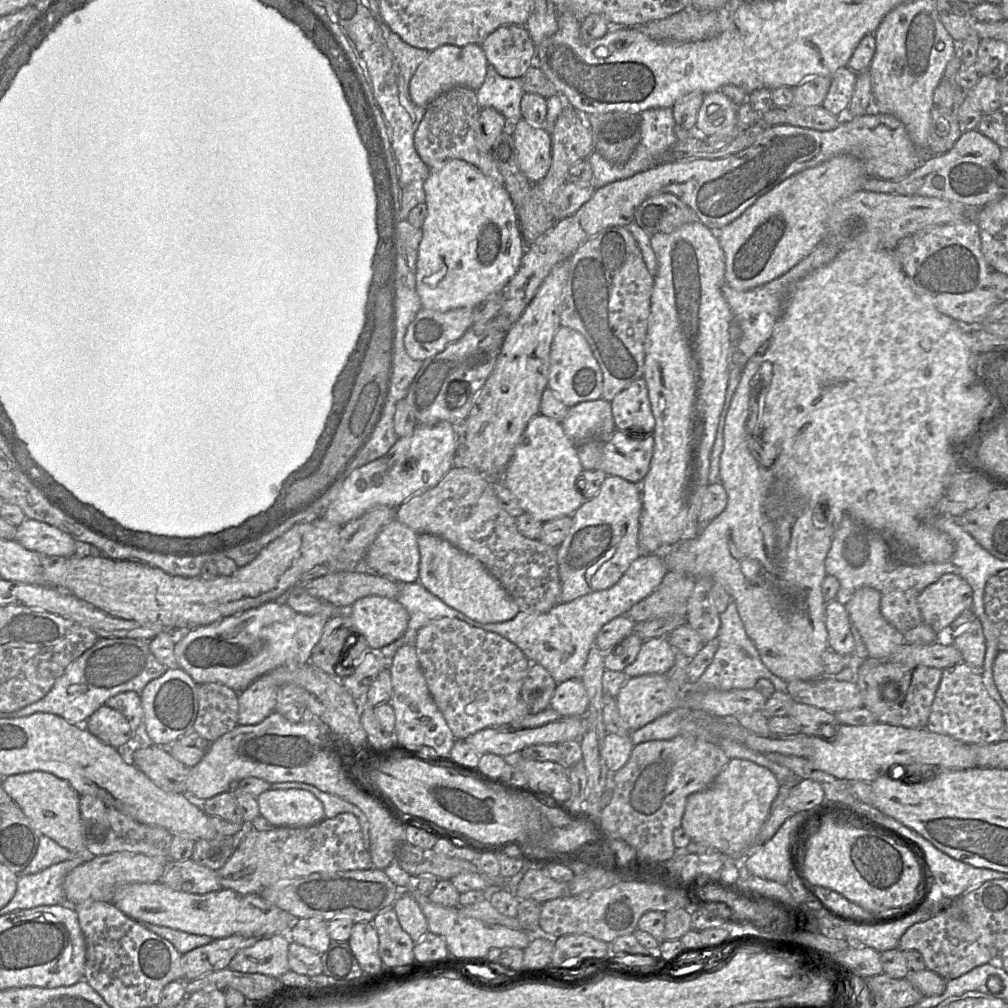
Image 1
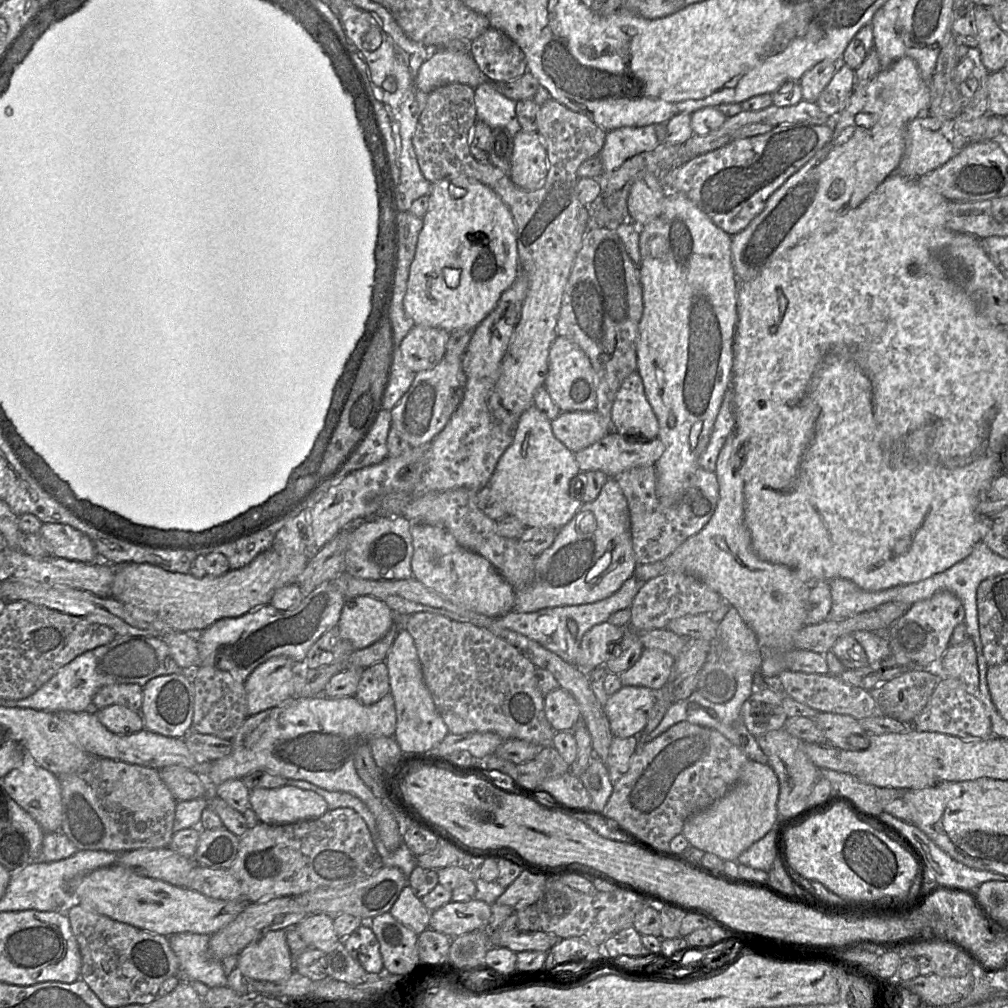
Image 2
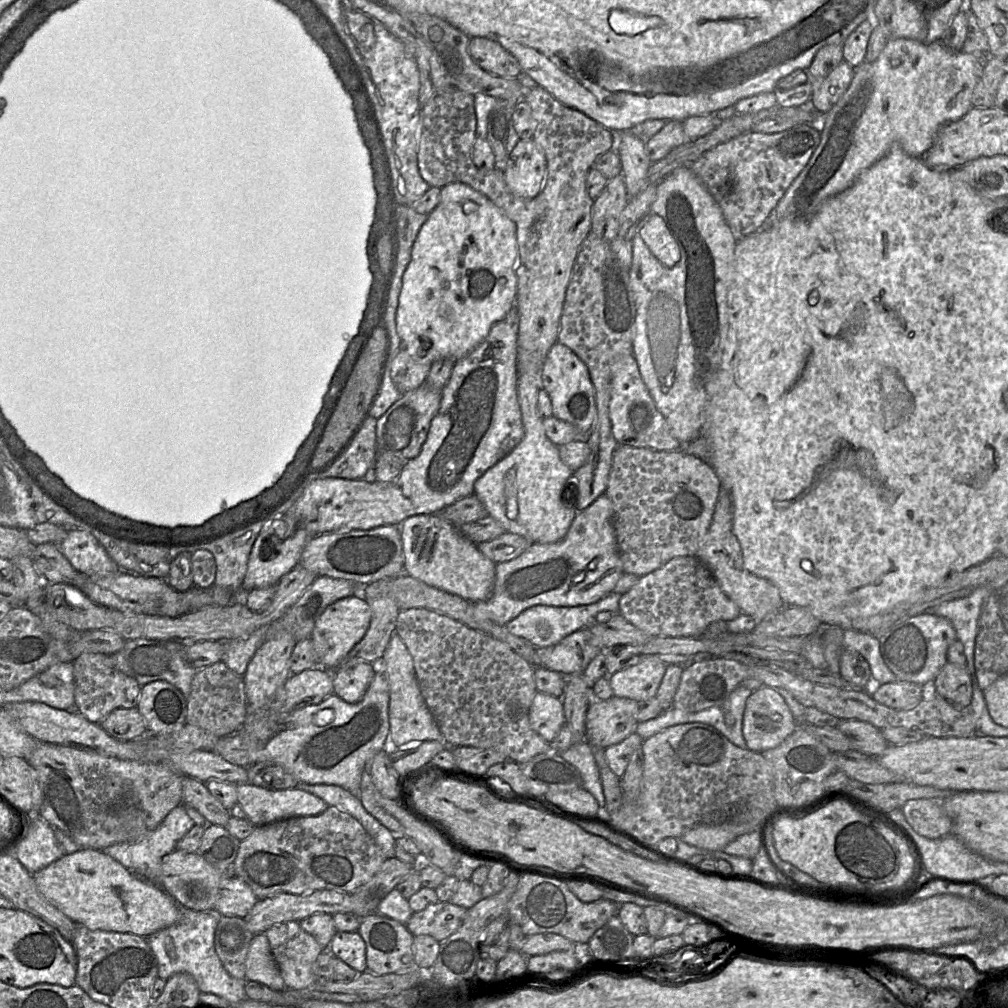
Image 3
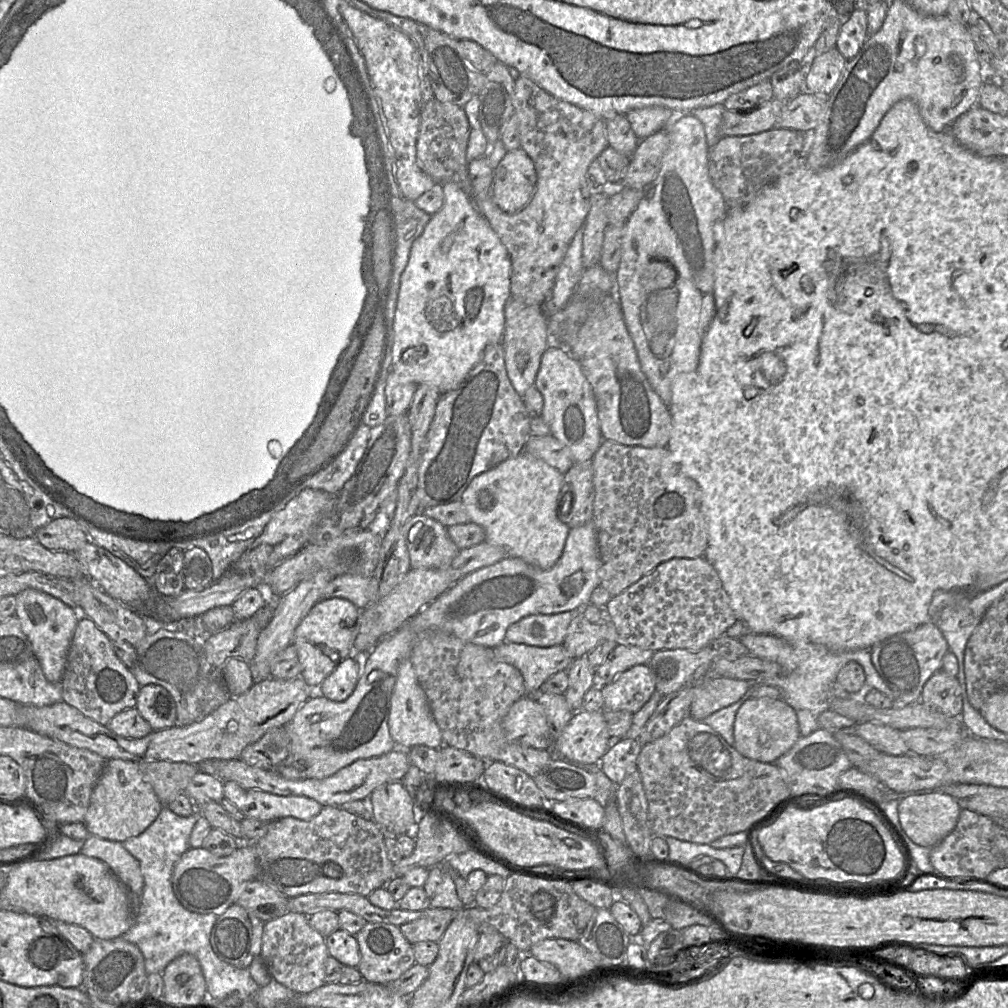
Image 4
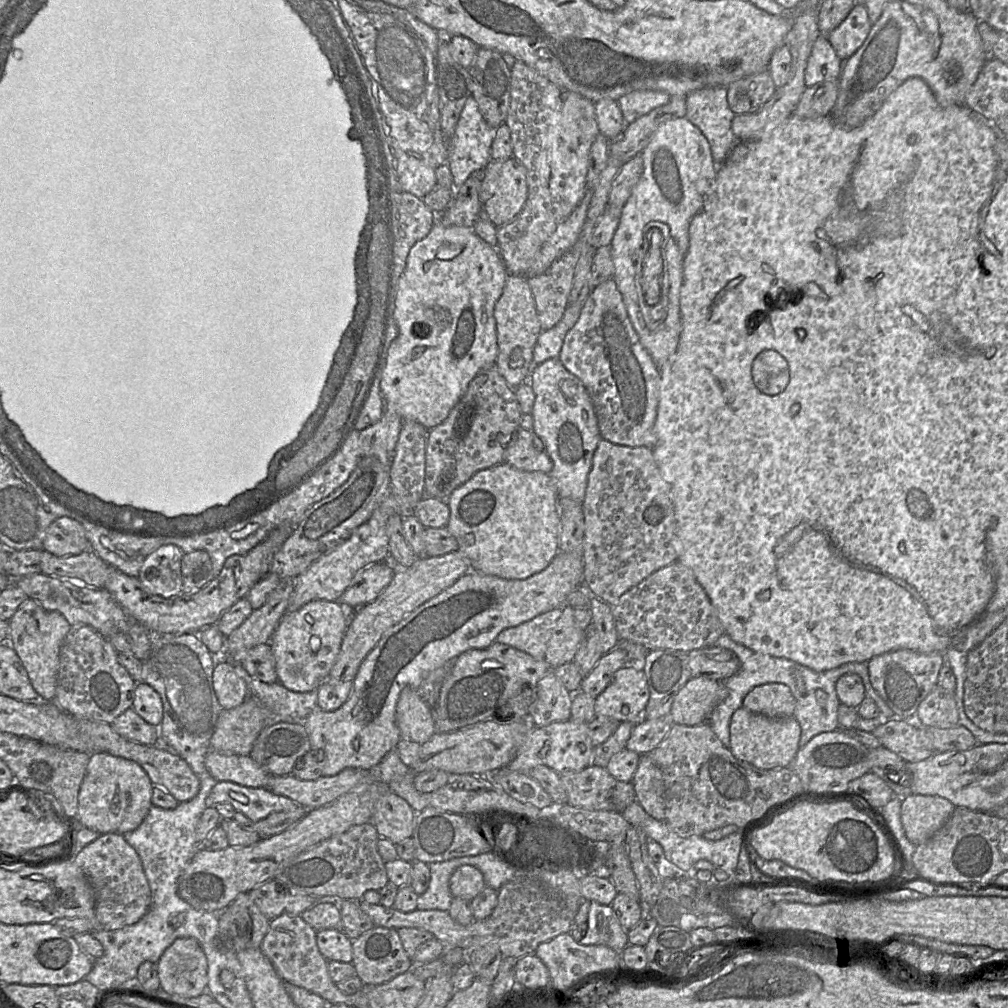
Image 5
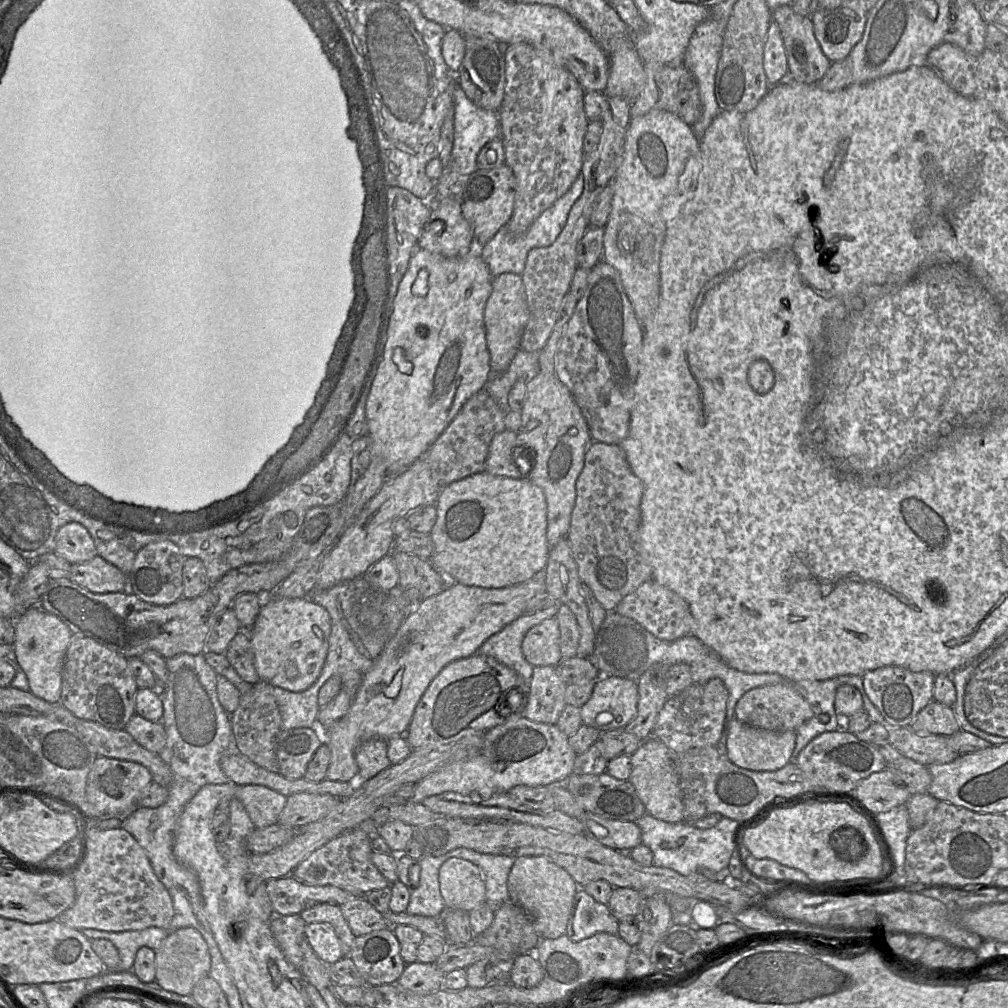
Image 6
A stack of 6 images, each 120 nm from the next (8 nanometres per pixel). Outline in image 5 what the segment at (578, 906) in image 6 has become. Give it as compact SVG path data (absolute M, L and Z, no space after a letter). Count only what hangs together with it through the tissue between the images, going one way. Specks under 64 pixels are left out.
M591 901L587 932L582 945L604 945L621 954L628 944L627 931L622 927L611 905Z

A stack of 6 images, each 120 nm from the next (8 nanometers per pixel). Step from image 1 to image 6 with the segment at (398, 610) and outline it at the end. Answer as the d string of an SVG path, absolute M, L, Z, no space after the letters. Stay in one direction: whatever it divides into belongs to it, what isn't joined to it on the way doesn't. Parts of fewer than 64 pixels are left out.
M263 596L252 627L247 631L254 653L254 667L261 681L288 691L299 692L319 677L328 652L331 620L327 610L304 598Z

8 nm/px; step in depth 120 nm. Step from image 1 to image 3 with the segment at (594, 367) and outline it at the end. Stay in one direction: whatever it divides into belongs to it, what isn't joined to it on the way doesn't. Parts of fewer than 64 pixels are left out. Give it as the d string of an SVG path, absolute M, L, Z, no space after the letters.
M558 341L550 348L545 358L542 373L541 373L541 387L544 390L546 390L546 392L548 393L550 397L550 400L552 403L552 413L553 413L552 416L572 424L579 431L579 433L591 433L596 417L597 417L597 408L596 408L596 401L595 401L595 389L592 384L588 368L586 364L569 347L567 347L564 344L561 344Z

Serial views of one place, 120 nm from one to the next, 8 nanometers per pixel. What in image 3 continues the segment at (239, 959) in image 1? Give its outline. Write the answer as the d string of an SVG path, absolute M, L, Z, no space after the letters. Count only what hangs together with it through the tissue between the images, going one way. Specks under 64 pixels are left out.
M265 933L255 934L251 940L245 960L245 976L247 981L263 983L272 990L286 989Z

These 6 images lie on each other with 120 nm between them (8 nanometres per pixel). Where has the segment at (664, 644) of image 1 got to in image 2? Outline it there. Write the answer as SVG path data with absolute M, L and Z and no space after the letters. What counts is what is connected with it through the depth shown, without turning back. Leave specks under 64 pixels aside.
M644 648L640 658L628 670L619 674L622 686L647 687L659 691L670 681L675 658L670 654L655 648Z

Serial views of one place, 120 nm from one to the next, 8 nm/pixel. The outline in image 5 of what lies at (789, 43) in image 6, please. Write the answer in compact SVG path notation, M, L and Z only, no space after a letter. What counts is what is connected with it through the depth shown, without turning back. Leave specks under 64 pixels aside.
M820 33L807 61L805 85L811 87L821 82L838 80L843 62L837 56L827 37Z

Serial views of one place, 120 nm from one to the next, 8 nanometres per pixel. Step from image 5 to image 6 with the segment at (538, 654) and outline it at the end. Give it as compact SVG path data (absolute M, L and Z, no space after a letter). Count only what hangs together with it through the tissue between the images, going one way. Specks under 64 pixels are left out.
M558 601L545 609L520 616L486 639L477 652L494 657L512 668L530 685L534 666L523 655L523 638L533 626L555 617L561 605L562 603Z

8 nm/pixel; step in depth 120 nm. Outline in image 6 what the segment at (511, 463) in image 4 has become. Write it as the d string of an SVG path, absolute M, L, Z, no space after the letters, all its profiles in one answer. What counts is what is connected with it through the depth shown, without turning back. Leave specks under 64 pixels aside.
M482 471L442 486L436 502L437 519L430 532L434 551L429 559L455 583L484 588L519 584L545 570L551 551L547 542L547 503L543 490L527 477L496 476Z

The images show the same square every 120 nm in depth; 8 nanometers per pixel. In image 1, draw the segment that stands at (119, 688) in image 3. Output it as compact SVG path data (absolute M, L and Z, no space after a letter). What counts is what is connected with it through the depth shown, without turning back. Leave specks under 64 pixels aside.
M134 691L119 693L109 698L104 705L119 711L126 717L134 731L134 742L151 743L144 730L143 708L139 693Z

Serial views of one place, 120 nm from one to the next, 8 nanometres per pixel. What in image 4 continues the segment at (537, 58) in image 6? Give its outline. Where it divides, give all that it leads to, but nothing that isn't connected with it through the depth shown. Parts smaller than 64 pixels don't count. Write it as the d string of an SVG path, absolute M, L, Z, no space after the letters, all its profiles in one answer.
M520 75L515 80L514 114L519 119L520 148L534 163L536 189L531 201L519 212L506 213L488 198L471 199L506 247L511 259L511 297L527 305L541 306L549 297L560 264L575 233L583 226L590 210L586 174L591 162L609 146L605 120L592 112L551 95L531 79Z

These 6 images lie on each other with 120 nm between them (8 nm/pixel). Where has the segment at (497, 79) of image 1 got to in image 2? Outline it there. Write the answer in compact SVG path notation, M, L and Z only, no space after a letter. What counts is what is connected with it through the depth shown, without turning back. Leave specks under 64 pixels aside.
M486 80L475 88L477 119L492 129L506 128L512 137L522 129L516 115L516 104L500 93L493 81Z

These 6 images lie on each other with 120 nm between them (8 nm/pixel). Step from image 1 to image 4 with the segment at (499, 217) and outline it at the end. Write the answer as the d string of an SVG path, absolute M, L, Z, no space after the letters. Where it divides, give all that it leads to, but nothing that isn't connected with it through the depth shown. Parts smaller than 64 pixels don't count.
M444 183L444 203L442 208L431 216L423 233L417 238L411 248L408 264L400 279L400 290L398 295L397 309L394 320L394 344L392 349L392 369L396 374L420 384L435 386L441 395L450 392L460 386L470 370L479 362L485 348L494 343L502 343L505 327L504 306L511 297L511 259L506 247L498 235L492 229L488 220L478 212L470 198L457 184Z

